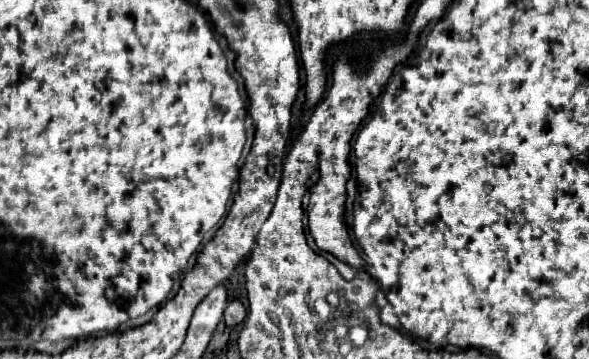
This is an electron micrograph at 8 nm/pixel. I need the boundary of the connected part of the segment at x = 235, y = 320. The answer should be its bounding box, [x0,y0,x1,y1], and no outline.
[224,300,246,326]

